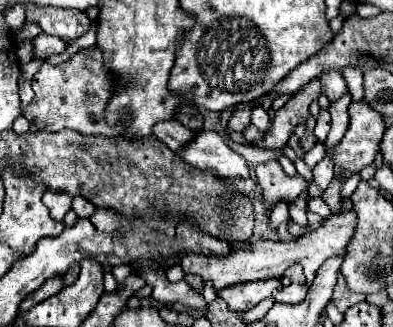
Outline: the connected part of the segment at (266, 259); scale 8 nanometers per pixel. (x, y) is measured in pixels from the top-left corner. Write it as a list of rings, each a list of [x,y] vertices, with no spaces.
[[[355,209],[351,211],[341,211],[337,215],[331,215],[329,219],[325,219],[325,223],[317,229],[313,229],[311,233],[305,233],[303,237],[283,243],[283,241],[255,241],[255,243],[247,243],[247,245],[235,245],[233,253],[229,257],[205,257],[205,255],[185,255],[181,259],[181,267],[185,271],[185,275],[197,275],[203,281],[211,281],[215,285],[215,289],[225,289],[229,285],[237,285],[237,283],[247,283],[247,281],[259,281],[259,279],[271,279],[271,277],[281,277],[283,271],[293,265],[293,263],[301,263],[305,269],[305,278],[307,285],[311,285],[311,281],[315,279],[317,269],[323,265],[323,261],[327,261],[333,255],[345,255],[345,247],[349,243],[349,237],[355,233],[355,225],[357,225],[357,217],[355,217]]]

